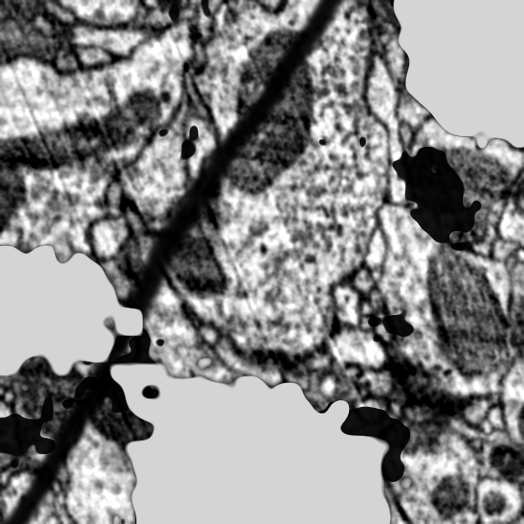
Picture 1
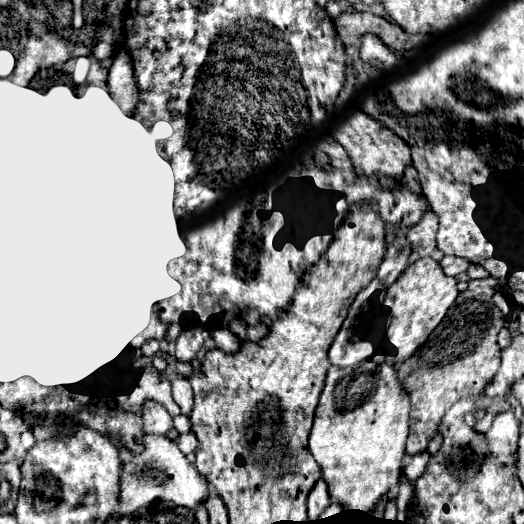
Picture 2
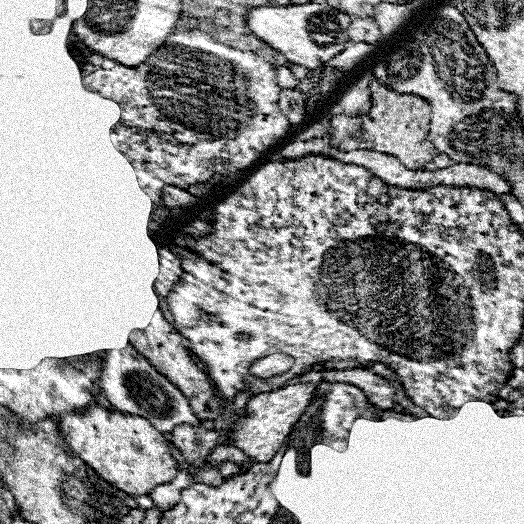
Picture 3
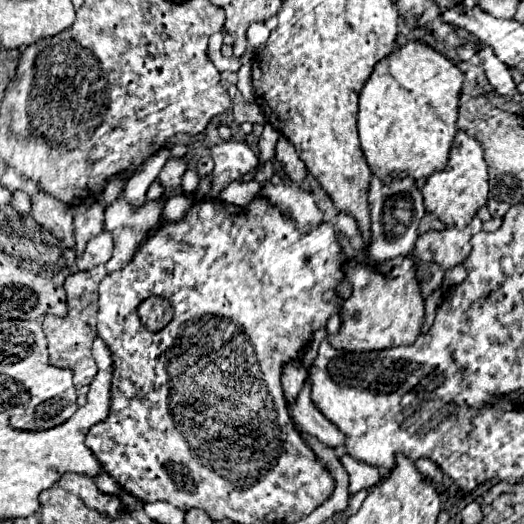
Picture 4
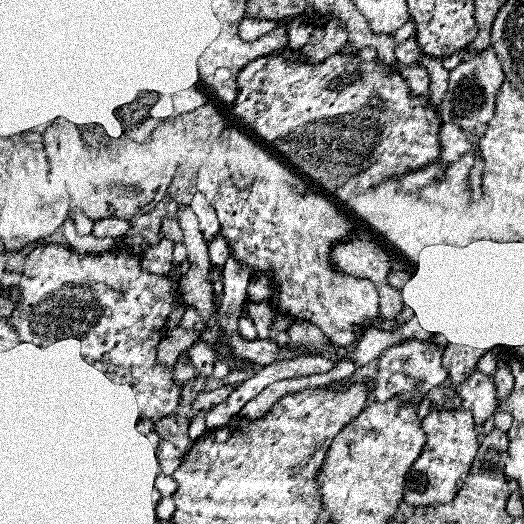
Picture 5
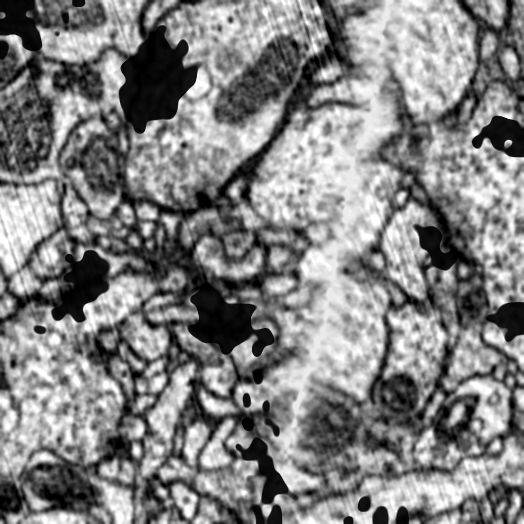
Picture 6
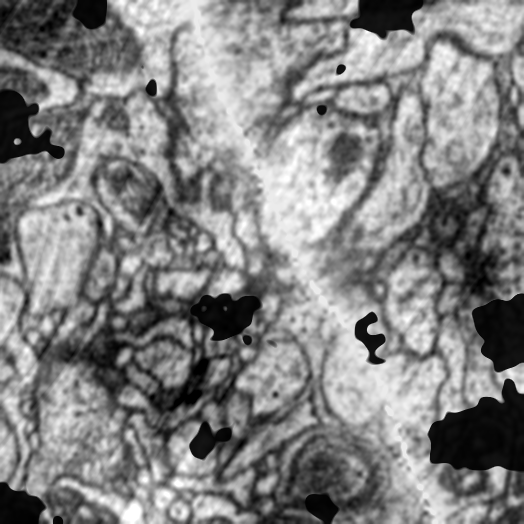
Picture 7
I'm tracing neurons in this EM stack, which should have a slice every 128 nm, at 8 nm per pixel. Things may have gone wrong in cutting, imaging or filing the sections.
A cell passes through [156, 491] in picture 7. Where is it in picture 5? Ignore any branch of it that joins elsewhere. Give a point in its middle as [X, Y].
[248, 486]

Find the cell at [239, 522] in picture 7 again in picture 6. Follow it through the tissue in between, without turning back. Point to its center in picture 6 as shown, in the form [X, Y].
[195, 438]

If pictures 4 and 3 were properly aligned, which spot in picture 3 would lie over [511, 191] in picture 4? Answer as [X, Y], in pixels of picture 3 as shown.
[109, 509]

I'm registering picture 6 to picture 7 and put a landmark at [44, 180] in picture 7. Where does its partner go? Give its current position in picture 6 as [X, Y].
[23, 171]

